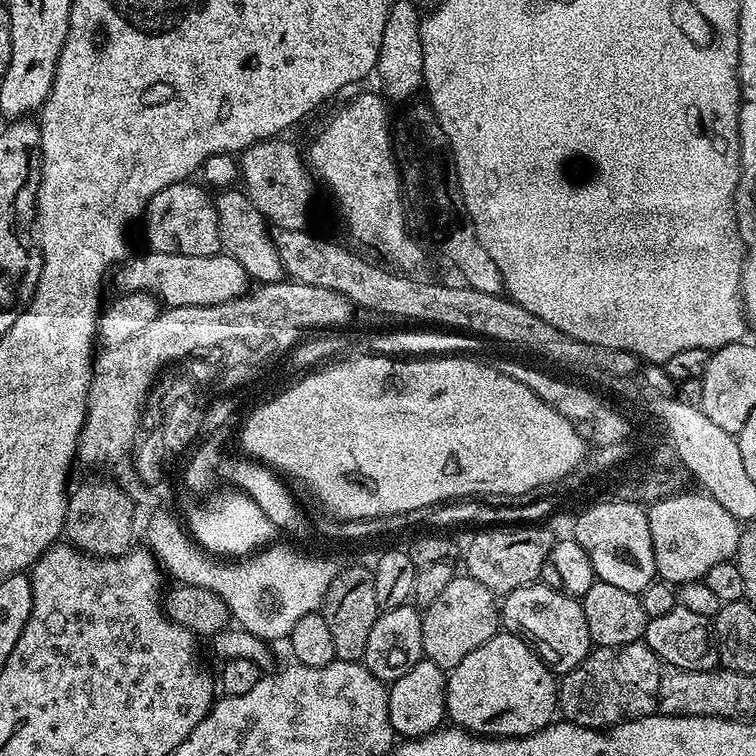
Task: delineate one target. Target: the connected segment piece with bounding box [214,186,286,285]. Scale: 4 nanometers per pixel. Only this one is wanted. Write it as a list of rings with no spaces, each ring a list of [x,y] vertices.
[[[236,186],[217,191],[214,199],[221,249],[227,255],[233,256],[238,266],[242,266],[242,270],[246,270],[248,277],[257,285],[276,284],[279,280],[285,279],[286,273],[278,258],[276,241],[270,232],[268,236],[270,228],[263,214],[258,210],[258,206],[254,206],[254,202],[250,202],[248,195]]]

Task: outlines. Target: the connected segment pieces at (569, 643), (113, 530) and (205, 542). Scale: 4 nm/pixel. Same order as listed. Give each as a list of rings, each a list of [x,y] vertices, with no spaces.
[[[543,582],[527,584],[507,593],[499,605],[498,620],[503,631],[527,642],[536,651],[537,658],[556,674],[574,670],[594,647],[583,603]]]
[[[88,480],[71,489],[68,509],[64,515],[64,531],[67,543],[90,556],[107,558],[122,556],[133,547],[132,527],[136,524],[136,512],[132,500],[112,480]]]
[[[224,490],[210,495],[189,510],[186,526],[193,541],[205,552],[222,558],[252,555],[273,543],[277,539],[278,529],[258,504],[239,490]]]

